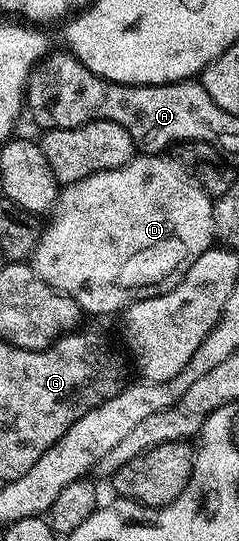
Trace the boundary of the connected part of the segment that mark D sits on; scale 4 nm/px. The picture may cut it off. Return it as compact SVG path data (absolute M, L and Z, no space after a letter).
M134 156L133 160L127 162L123 167L111 171L99 171L87 179L79 179L75 183L64 186L60 190L55 212L52 214L53 222L47 227L44 226L43 232L40 234L37 249L31 256L33 268L51 287L55 287L63 295L75 299L77 305L86 314L117 312L120 314L129 306L134 305L136 301L151 299L155 295L163 295L167 291L171 291L185 278L187 271L191 271L191 263L195 263L195 259L199 259L199 255L203 255L208 249L214 248L217 235L215 215L213 214L214 198L210 197L200 185L193 182L191 175L187 175L187 171L183 171L183 167L179 167L179 163L172 156L153 156L157 157Z

